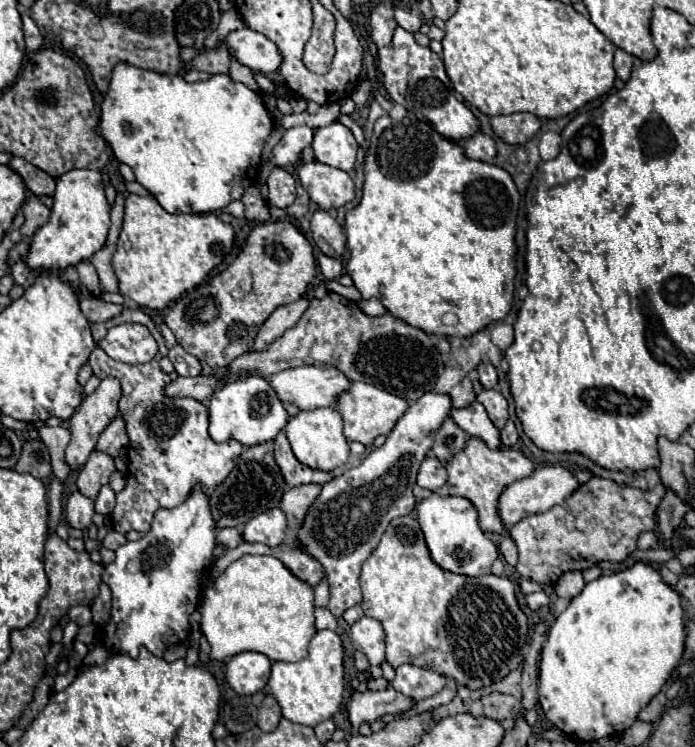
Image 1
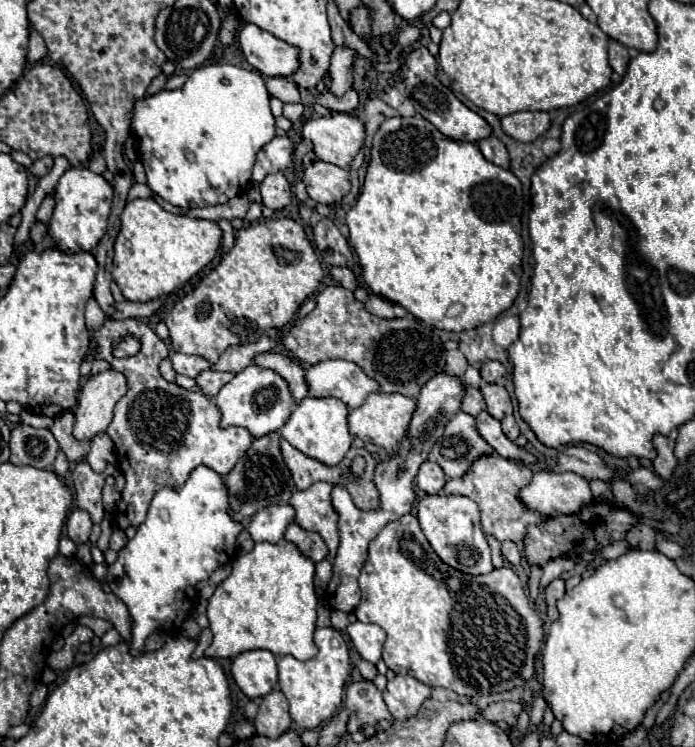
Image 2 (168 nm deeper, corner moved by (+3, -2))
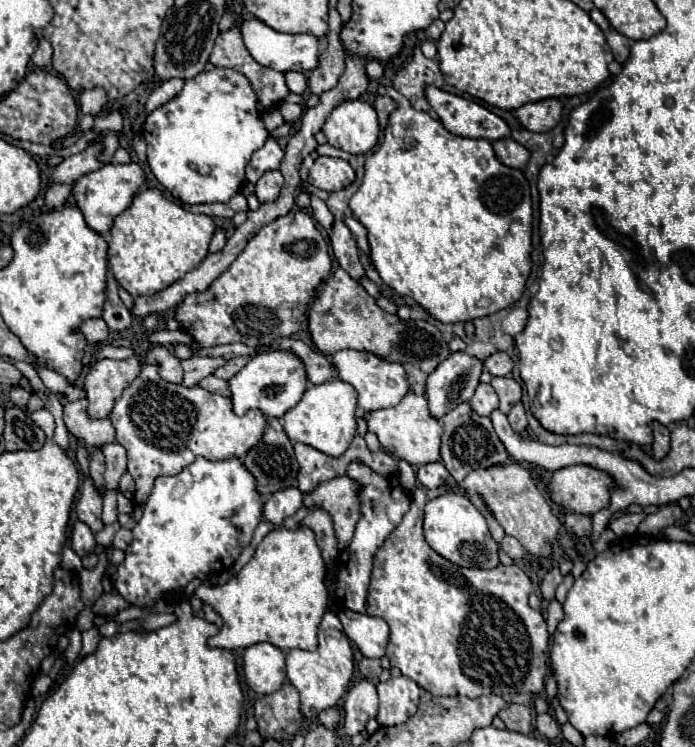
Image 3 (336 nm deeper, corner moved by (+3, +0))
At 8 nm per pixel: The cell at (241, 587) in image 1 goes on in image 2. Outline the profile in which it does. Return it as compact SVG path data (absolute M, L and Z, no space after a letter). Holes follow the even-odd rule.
M290 541L282 543L256 543L254 549L242 557L238 557L232 565L230 577L226 577L208 599L208 619L210 629L214 633L212 645L206 649L208 657L224 659L236 657L244 651L252 649L268 649L274 655L292 655L300 661L312 659L318 653L314 645L314 629L316 629L316 609L318 609L318 595L314 589L314 561L296 549Z

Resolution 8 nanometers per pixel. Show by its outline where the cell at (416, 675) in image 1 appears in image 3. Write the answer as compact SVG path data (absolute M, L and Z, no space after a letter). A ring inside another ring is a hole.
M400 675L390 677L386 683L378 683L378 699L380 711L376 721L384 727L406 723L418 709L418 699L422 689L416 681Z

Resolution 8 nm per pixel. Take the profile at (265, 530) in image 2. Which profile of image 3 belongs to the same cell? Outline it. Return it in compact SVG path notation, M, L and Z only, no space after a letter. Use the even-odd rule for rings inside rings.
M288 487L288 491L278 491L276 495L270 495L264 501L262 515L266 521L270 521L276 527L282 527L284 519L294 515L302 507L302 493L294 487Z

